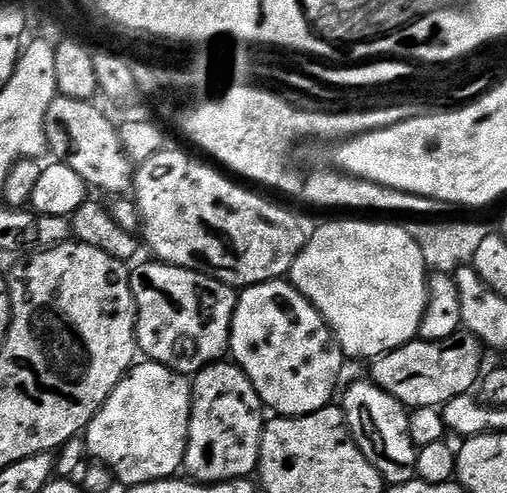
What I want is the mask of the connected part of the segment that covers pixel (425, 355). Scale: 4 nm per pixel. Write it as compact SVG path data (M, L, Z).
M459 331L445 342L416 339L391 352L386 352L369 365L369 379L380 390L392 394L406 409L442 408L452 398L473 393L483 375L484 345L470 332Z

